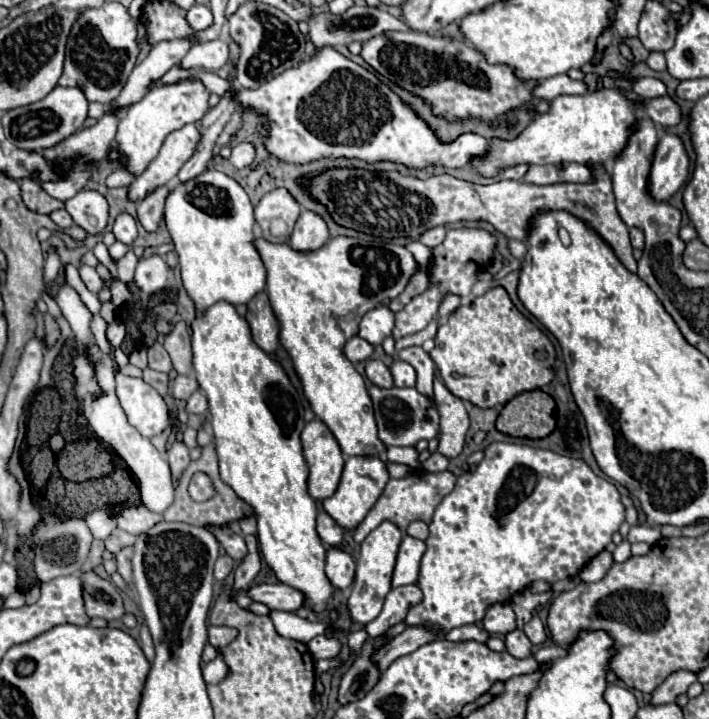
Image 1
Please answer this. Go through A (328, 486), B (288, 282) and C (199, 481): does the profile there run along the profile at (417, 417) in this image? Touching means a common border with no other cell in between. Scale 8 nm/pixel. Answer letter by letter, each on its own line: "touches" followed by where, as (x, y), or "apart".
A: apart
B: touches (375, 420)
C: apart

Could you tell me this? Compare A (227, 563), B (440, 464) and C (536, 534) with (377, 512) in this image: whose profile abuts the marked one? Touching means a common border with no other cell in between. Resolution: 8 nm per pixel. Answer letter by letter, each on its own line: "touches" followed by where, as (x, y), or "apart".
A: apart
B: touches (433, 471)
C: touches (441, 500)

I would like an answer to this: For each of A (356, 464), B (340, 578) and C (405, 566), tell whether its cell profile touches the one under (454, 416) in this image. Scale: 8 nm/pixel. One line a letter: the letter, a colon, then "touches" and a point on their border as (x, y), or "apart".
A: apart
B: apart
C: apart

